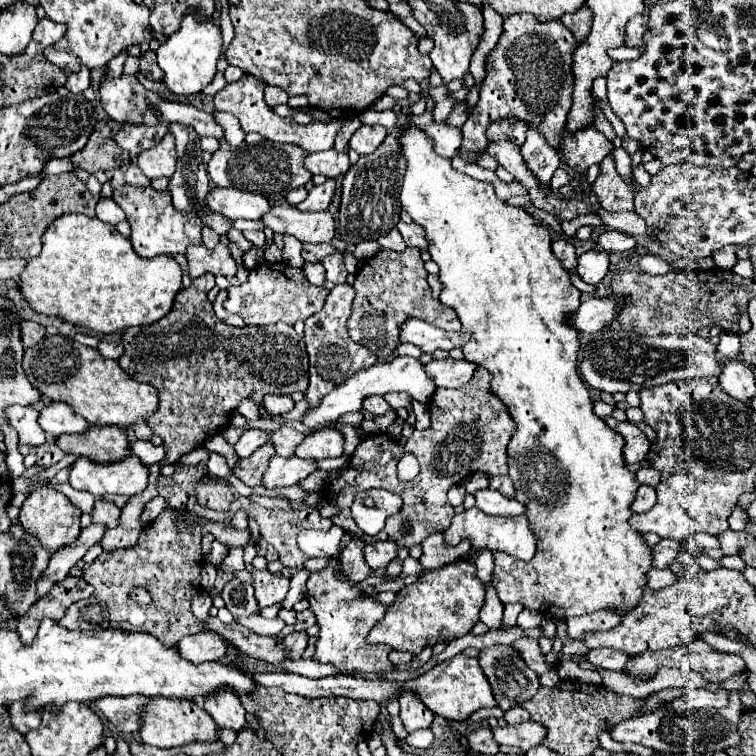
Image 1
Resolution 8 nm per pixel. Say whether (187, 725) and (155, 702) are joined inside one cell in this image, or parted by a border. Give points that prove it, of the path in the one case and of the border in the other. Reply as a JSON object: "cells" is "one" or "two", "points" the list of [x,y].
{"cells":"one","points":[[170,714]]}

